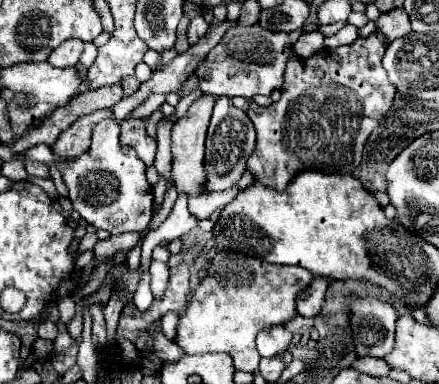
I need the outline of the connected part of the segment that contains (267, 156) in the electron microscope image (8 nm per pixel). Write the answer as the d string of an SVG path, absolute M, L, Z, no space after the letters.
M371 35L357 39L347 47L325 47L311 57L293 55L289 59L287 83L281 91L281 99L277 103L271 103L269 107L261 107L251 101L251 109L247 111L257 129L257 147L247 159L247 167L255 173L257 181L283 191L299 171L311 169L319 173L353 173L359 167L367 137L391 109L397 93L381 65L385 47L387 45L381 35Z

